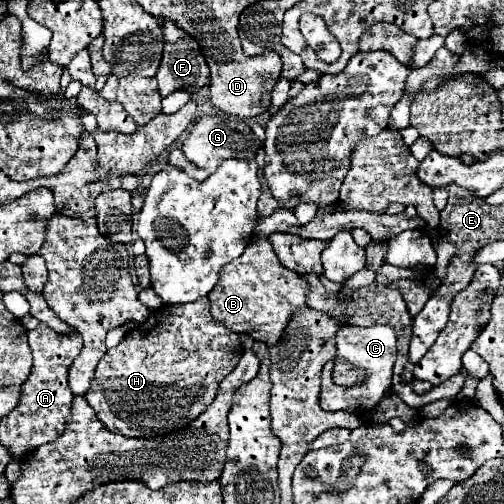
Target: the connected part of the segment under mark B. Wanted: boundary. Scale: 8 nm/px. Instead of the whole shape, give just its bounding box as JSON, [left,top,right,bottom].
[208,239,308,347]

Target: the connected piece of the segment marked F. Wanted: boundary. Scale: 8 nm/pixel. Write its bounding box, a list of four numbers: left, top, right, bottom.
[156,21,210,97]

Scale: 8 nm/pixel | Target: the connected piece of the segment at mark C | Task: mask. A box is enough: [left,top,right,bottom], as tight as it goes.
[320,325,396,415]

